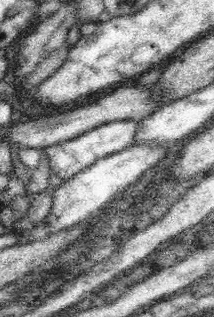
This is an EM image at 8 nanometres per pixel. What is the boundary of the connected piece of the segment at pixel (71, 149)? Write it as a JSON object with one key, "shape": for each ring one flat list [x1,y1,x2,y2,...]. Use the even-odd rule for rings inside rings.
{"shape":[[129,119,124,121,111,121,104,125,99,125,82,135,56,145,48,145,42,149,49,164,50,175,59,177,62,181,72,179,77,173,90,167,94,162,106,156,118,153,132,145,134,131,138,127,138,120]]}

